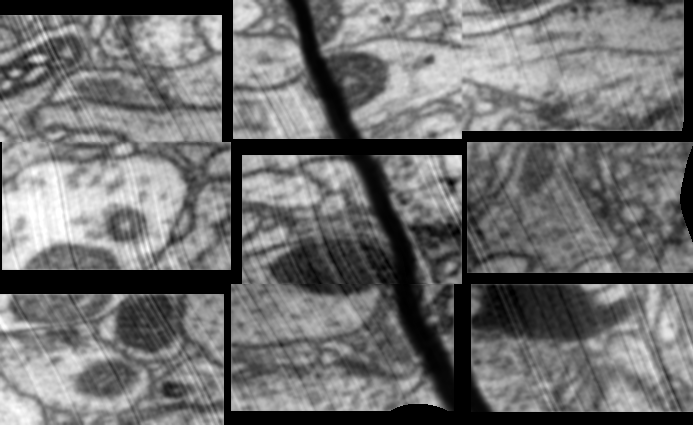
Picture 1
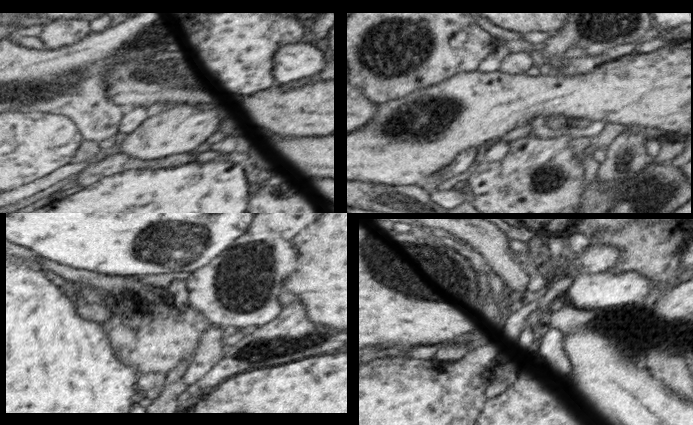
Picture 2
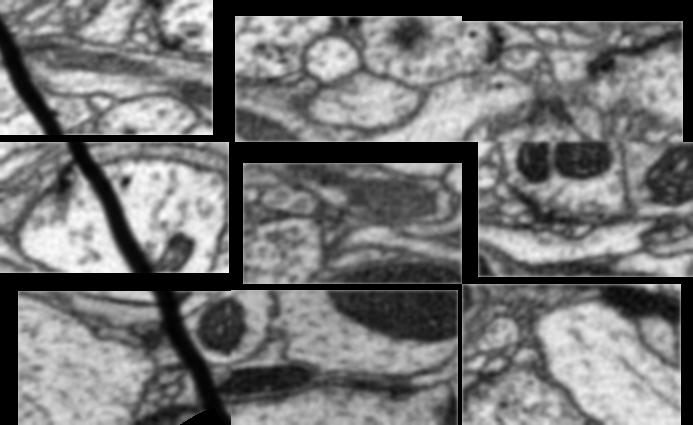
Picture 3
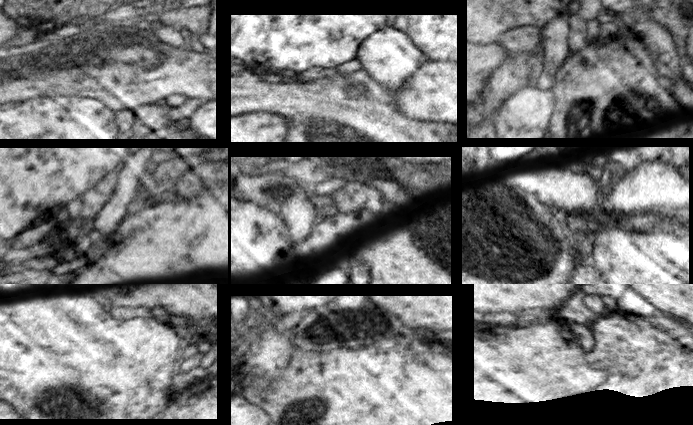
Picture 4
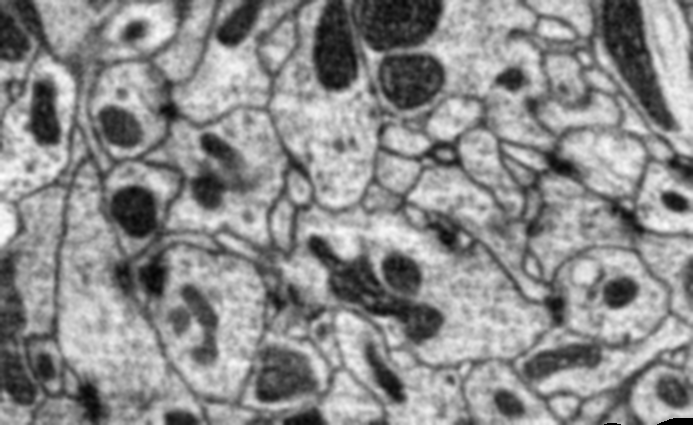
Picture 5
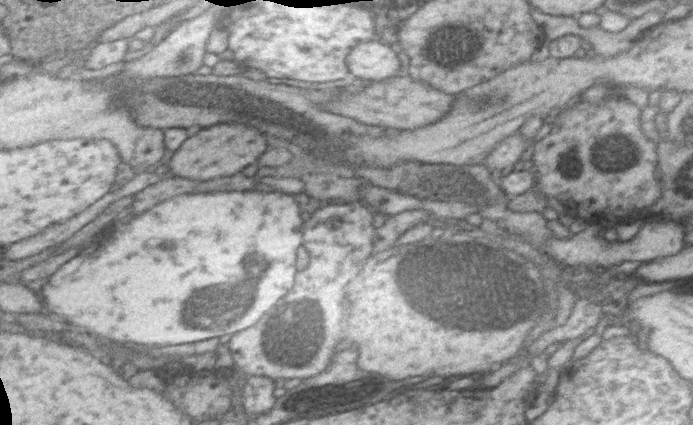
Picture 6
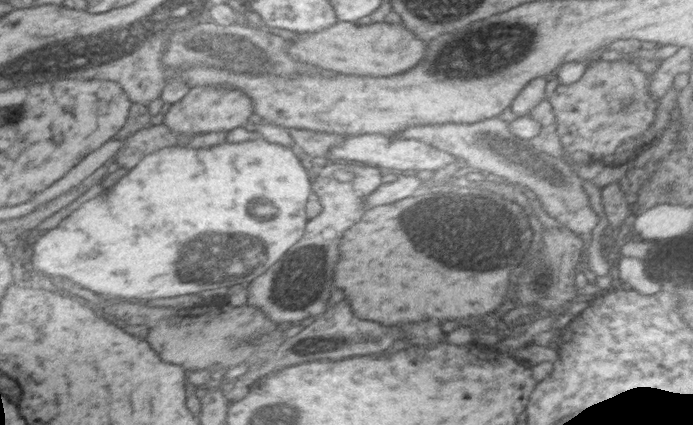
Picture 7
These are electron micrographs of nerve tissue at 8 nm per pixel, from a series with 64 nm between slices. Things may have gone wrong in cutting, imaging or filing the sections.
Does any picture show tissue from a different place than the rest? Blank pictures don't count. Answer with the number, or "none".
5

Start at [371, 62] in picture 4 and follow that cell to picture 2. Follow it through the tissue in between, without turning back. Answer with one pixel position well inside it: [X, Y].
[294, 61]

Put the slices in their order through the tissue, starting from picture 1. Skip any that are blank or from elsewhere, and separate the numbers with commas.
1, 7, 2, 6, 3, 4

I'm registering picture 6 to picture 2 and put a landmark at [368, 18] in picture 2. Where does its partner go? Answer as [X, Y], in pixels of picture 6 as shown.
[424, 18]

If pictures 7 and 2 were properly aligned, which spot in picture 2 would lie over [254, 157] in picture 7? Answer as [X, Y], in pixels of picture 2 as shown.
[203, 175]

